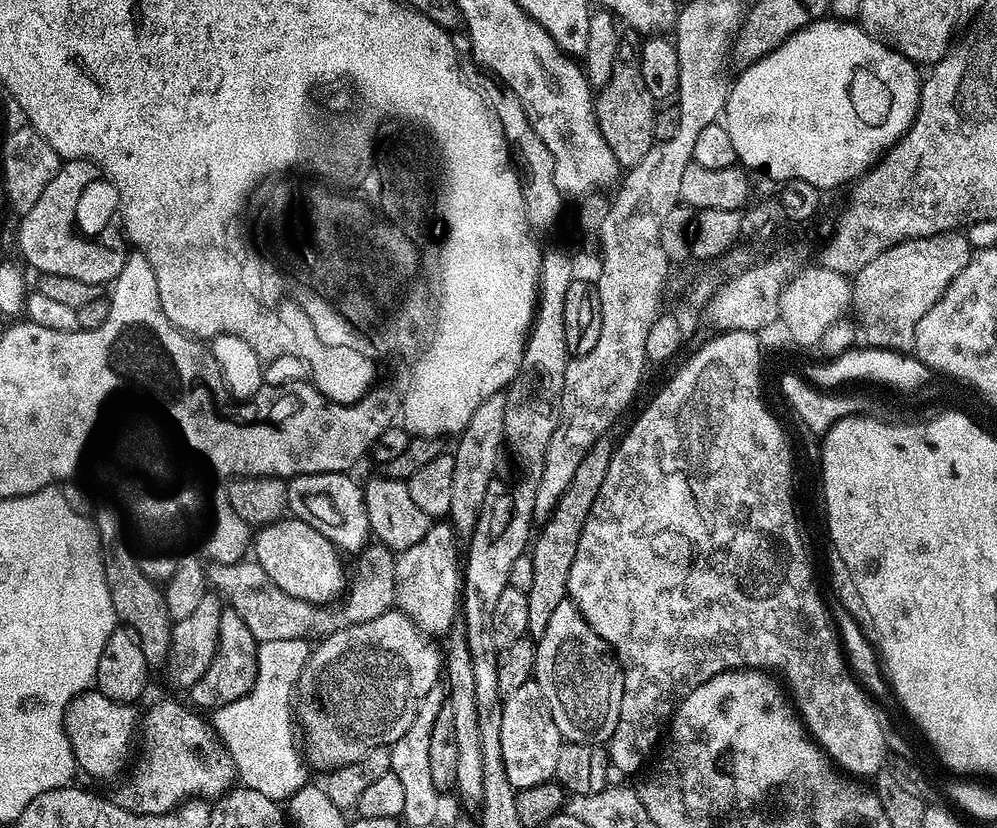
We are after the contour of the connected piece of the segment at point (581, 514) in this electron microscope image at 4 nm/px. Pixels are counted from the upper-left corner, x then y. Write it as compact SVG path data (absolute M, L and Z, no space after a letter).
M611 435L598 438L594 446L578 462L578 470L574 470L574 479L562 498L554 506L547 520L539 525L534 539L530 544L530 555L534 562L534 582L528 591L528 605L530 615L528 617L528 636L539 638L546 634L546 626L554 615L554 609L558 602L562 602L568 595L568 579L570 578L570 566L574 566L574 554L578 554L578 538L582 538L582 526L586 526L586 518L590 514L590 506L594 504L594 498L598 496L598 490L606 478L606 470L610 470L610 460L616 453L617 441Z

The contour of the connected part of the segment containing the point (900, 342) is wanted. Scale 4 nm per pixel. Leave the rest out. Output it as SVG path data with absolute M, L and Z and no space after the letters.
M953 230L904 240L875 255L853 275L851 281L850 306L860 326L860 336L864 339L861 341L870 348L911 353L916 346L914 330L922 314L936 304L936 299L962 266L966 266L973 251L967 235Z

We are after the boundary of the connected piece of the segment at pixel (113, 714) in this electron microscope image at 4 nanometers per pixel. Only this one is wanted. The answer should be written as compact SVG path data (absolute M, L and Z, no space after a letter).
M89 690L72 700L64 715L64 729L74 750L77 769L89 772L96 780L112 780L128 764L132 739L138 736L137 709L130 704L119 704L101 692Z

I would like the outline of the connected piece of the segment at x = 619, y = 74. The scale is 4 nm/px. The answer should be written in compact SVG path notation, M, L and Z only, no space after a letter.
M621 43L616 49L614 68L610 70L610 82L595 93L596 122L606 146L614 150L614 158L621 169L627 170L642 162L654 143L654 118L658 107L657 97L646 90L646 78L638 55L637 45Z

